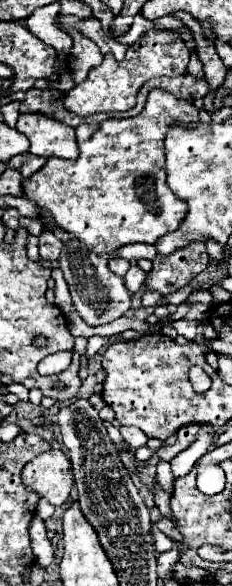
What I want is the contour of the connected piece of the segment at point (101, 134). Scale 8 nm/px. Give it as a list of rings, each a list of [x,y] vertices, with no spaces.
[[[153,88],[143,112],[135,118],[77,126],[79,158],[49,158],[39,172],[23,180],[23,194],[49,210],[59,228],[95,254],[109,254],[133,242],[155,244],[161,236],[175,232],[187,216],[187,204],[167,186],[163,136],[171,120],[199,120],[197,112],[191,102]]]

